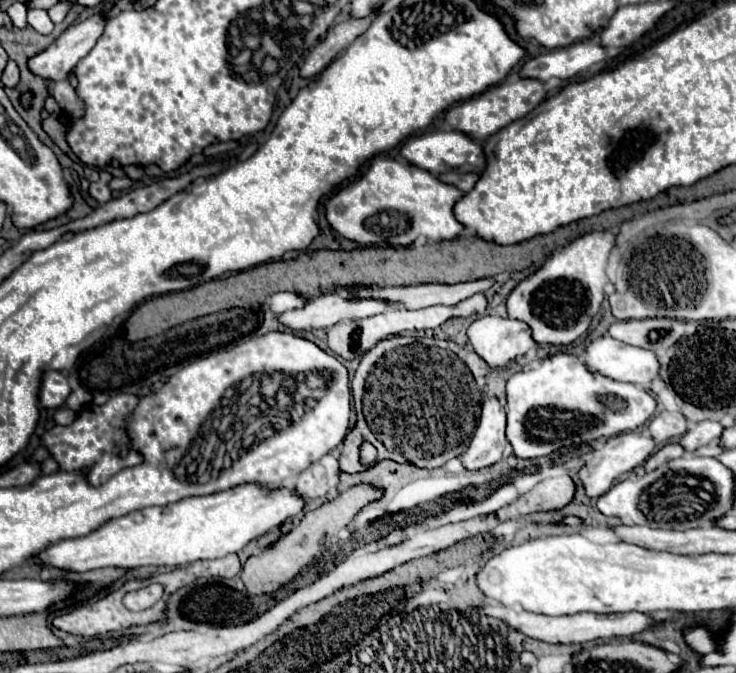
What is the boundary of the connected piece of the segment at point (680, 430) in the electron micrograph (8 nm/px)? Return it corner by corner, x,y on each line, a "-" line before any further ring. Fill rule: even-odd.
661,411
649,423
649,433
657,441
657,445
667,439
679,439
687,431
687,419
681,411

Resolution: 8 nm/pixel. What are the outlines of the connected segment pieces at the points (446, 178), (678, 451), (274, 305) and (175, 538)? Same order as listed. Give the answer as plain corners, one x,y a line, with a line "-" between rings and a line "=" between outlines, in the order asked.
449,171
449,173
443,173
439,179
443,183
449,183
449,185
457,185
461,191
469,191
473,189
473,185
477,183
477,173
455,173
455,171
=
669,443
669,445
665,445
665,447
661,447
657,453
653,453
647,461
645,461
645,471
649,473
649,471
653,471
653,469
657,469
659,465
665,465
665,463
669,463
669,461
673,461
673,459
677,459
677,457
681,457
685,451
683,451
683,447
679,445
679,443
=
283,291
283,293
275,293
269,297
267,307
273,311
289,311
289,309
303,309
309,303
309,299
305,295
293,293
293,291
=
237,485
227,491
211,493
211,495
201,495
201,497
187,497
171,505
163,507
147,507
141,511
133,511
125,517
111,519
97,531
93,531
87,537
77,537
77,539
65,539
59,541
57,545
51,545
47,551
43,551
35,561
43,565
53,565
59,569
69,569
69,571
91,571
99,567
141,567
141,565
187,565
199,559
217,559
225,557
227,553
237,553
241,551
249,541
265,535
273,527
279,527
285,523
289,517
297,515
303,511
307,505
305,497
297,495
295,487
269,487
269,485

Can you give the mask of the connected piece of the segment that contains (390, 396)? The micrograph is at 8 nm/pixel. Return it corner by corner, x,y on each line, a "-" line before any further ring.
395,335
377,343
361,359
355,377
351,380
357,422
343,441
339,469
345,473
366,469
359,461
359,450
365,441
373,443
377,449
377,461
409,461
411,465
426,469
441,467
451,457
461,453
453,447
465,443
473,435
481,415
483,399
479,395
477,383
473,381
473,375
469,369
465,369
465,365
471,369
471,373
487,373
485,361
473,351
463,351
459,359
445,349
431,349
429,345
421,345
421,339
405,335

